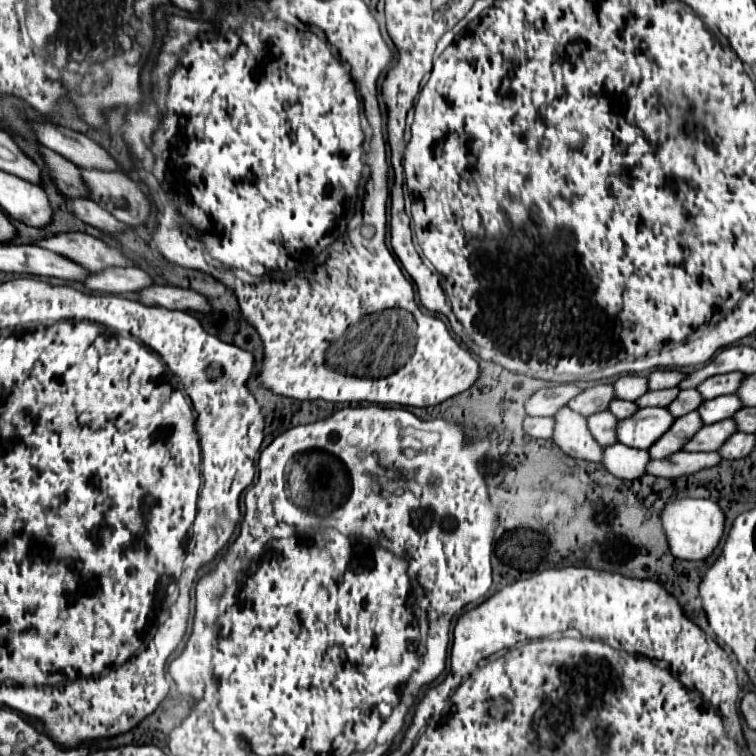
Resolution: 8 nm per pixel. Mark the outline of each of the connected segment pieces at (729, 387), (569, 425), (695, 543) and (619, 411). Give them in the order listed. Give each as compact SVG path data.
M742 372L712 376L712 378L704 380L698 386L698 392L706 400L712 400L712 398L718 398L718 396L724 396L724 394L736 394L738 388L740 388L740 384L742 384L742 380L744 380L744 374Z
M562 408L556 416L556 432L552 440L572 458L602 462L602 446L596 444L594 436L588 432L588 422L584 416Z
M682 498L670 502L668 508L662 512L662 524L670 542L670 550L680 560L706 560L720 544L720 538L724 534L724 522L724 510L712 500Z
M616 398L616 404L610 404L610 412L618 418L618 420L622 420L624 416L628 416L628 414L632 414L632 412L636 412L638 410L638 404L636 402L624 402L624 400L618 400Z

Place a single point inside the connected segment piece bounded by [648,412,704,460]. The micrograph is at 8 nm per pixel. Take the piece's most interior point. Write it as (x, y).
(685, 427)

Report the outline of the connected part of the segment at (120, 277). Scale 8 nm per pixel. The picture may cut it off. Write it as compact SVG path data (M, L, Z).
M106 268L90 274L84 282L86 288L108 294L140 292L140 288L148 288L148 284L154 284L154 280L140 268Z

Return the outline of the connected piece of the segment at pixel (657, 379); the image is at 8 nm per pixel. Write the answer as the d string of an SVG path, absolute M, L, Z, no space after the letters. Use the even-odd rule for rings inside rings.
M654 370L648 376L648 386L650 390L664 390L664 388L674 388L684 380L684 374L680 370Z

